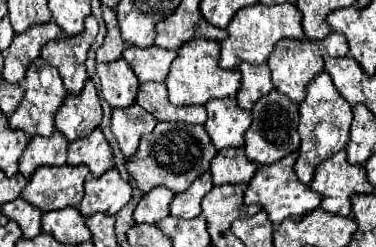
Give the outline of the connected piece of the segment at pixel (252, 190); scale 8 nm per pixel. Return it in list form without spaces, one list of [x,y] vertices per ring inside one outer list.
[[[292,152],[292,154],[280,158],[280,160],[274,162],[274,164],[260,166],[260,168],[256,170],[254,178],[250,180],[248,190],[244,192],[244,204],[246,204],[246,206],[248,206],[248,204],[258,204],[262,210],[268,212],[268,218],[272,220],[274,226],[278,226],[284,218],[300,218],[302,214],[318,208],[318,206],[320,206],[320,200],[322,200],[322,194],[314,192],[310,186],[302,184],[302,182],[296,178],[296,174],[294,174],[294,170],[292,170],[296,158],[298,158],[298,152]]]

